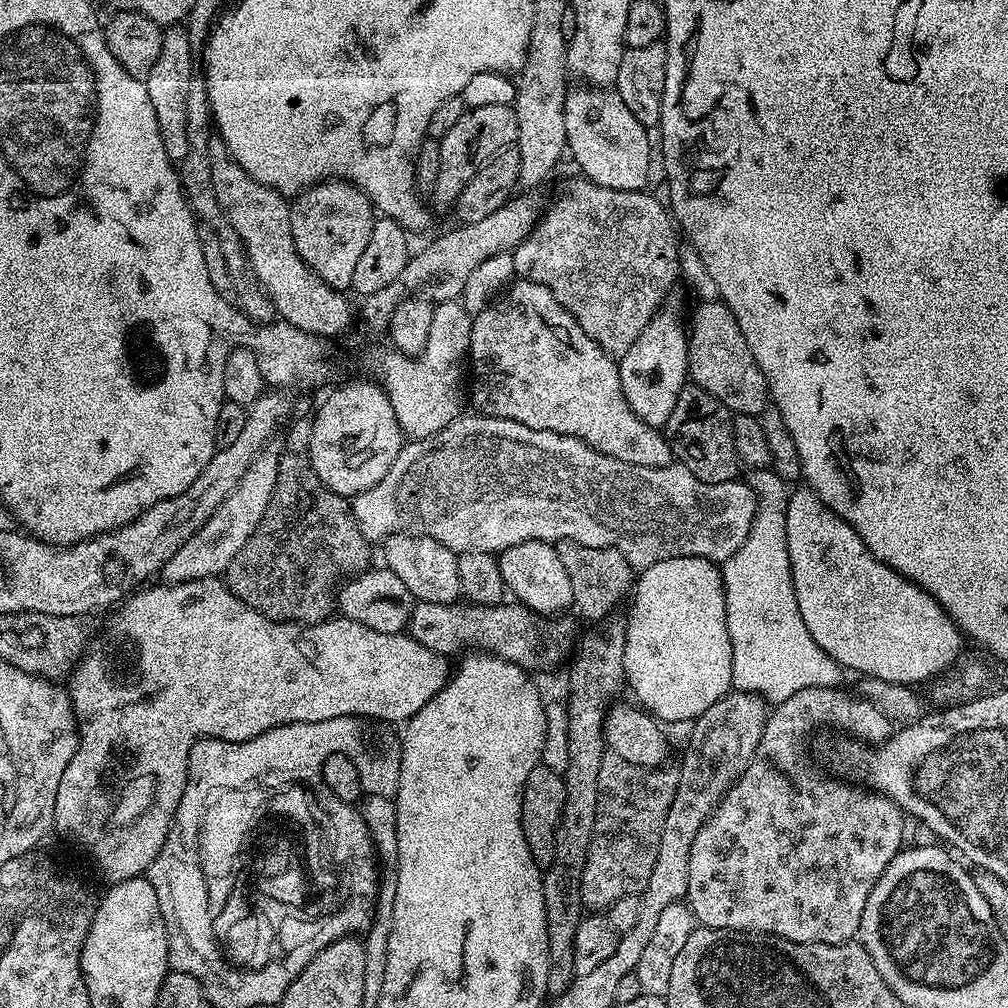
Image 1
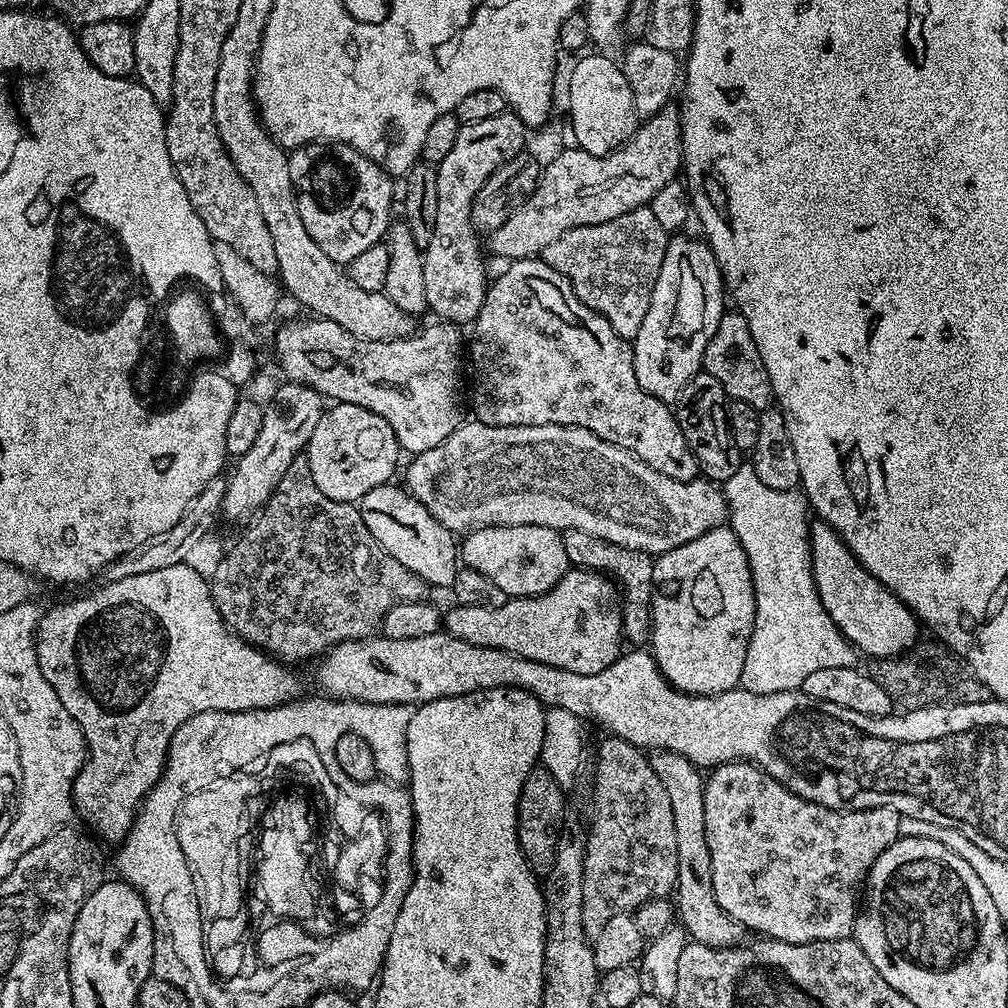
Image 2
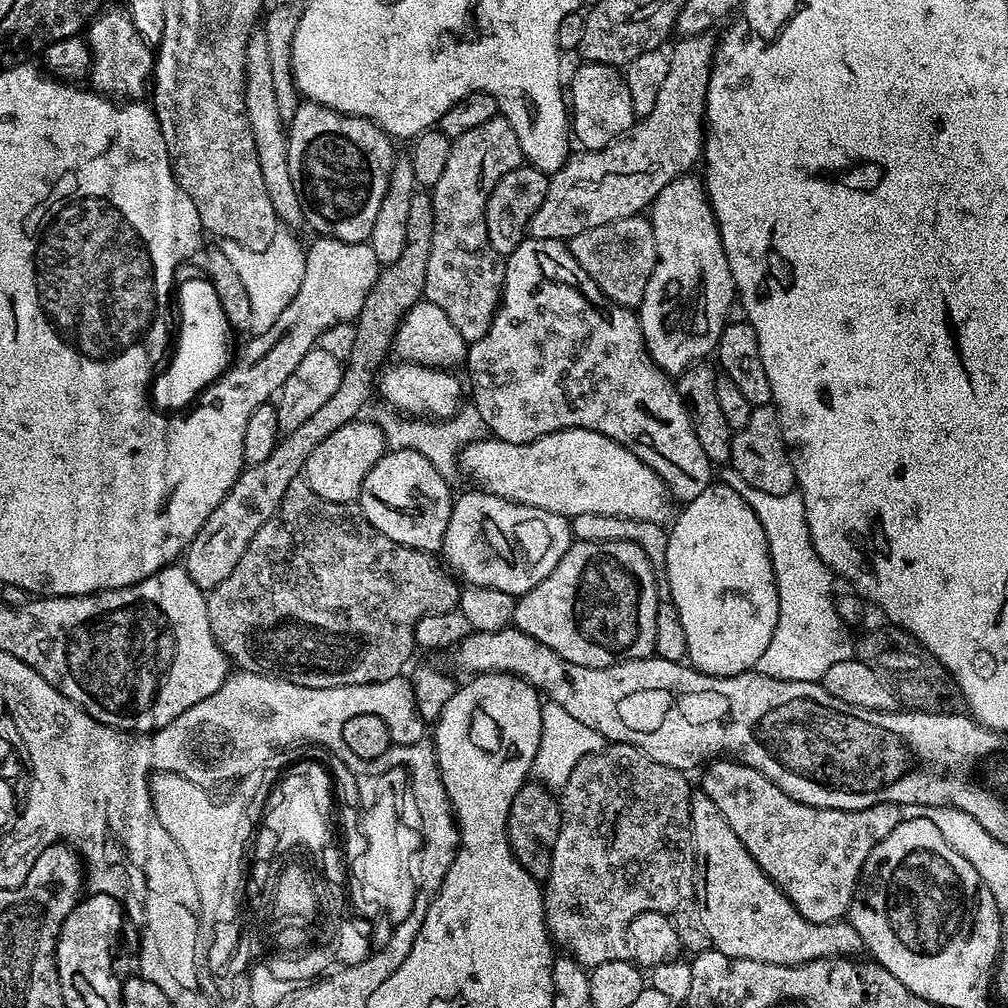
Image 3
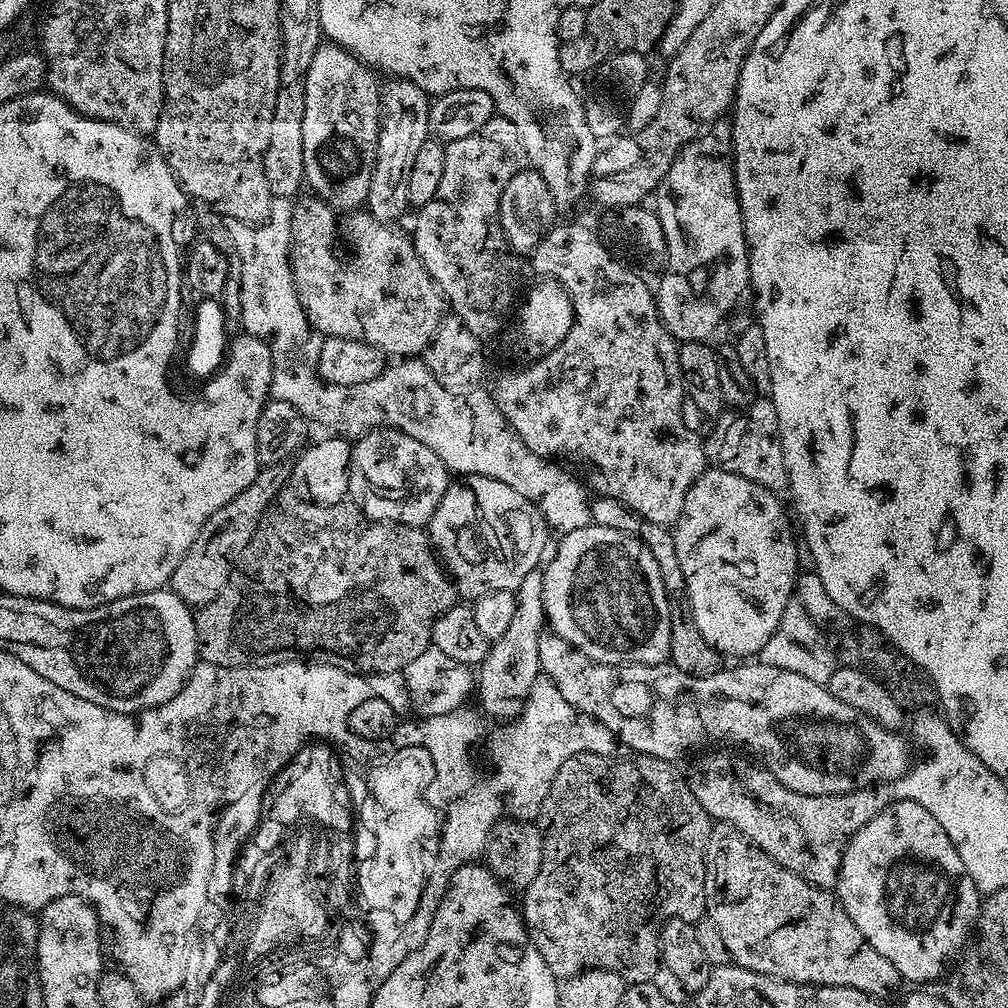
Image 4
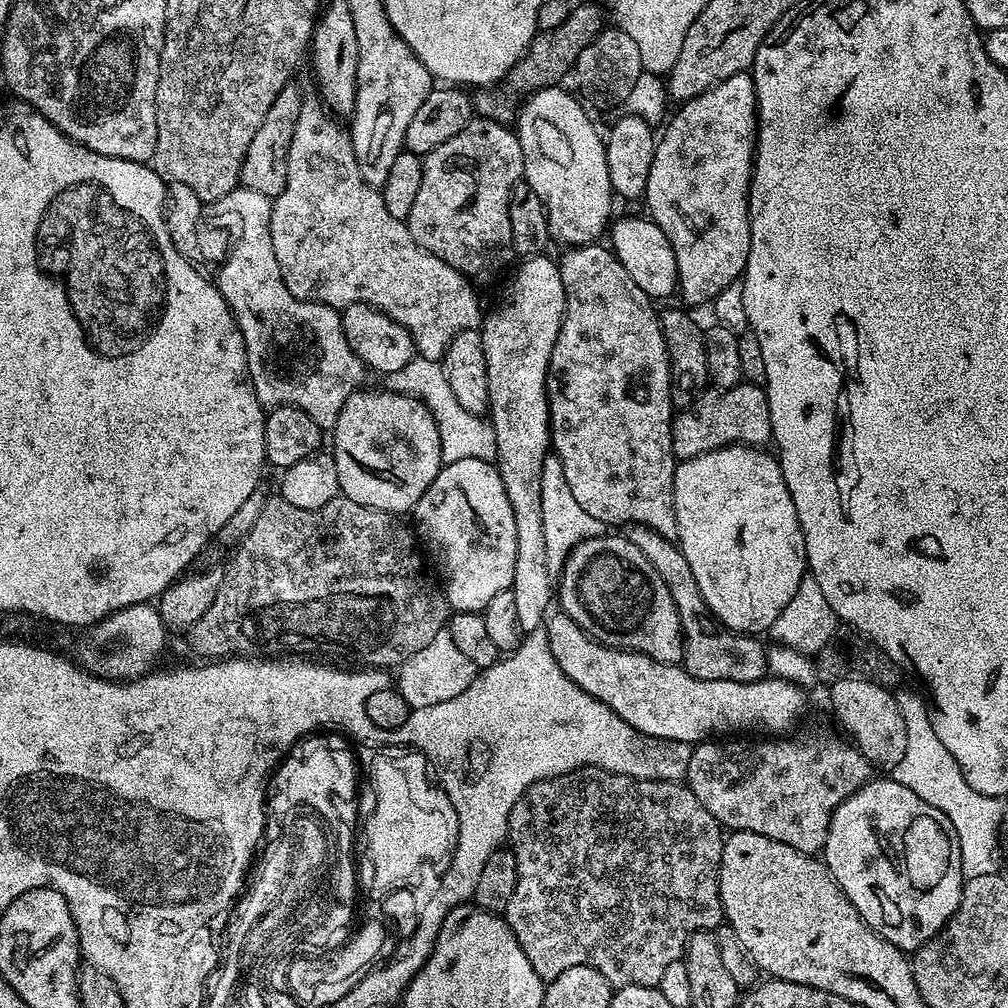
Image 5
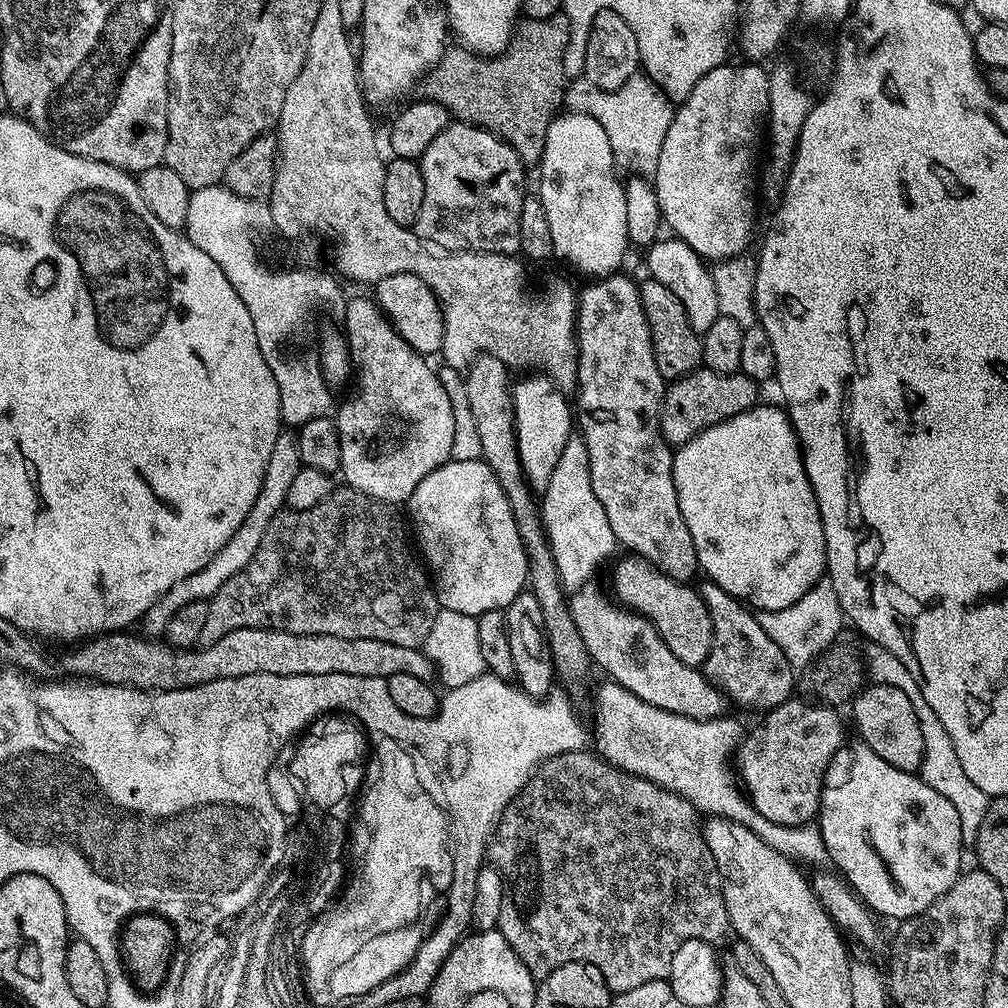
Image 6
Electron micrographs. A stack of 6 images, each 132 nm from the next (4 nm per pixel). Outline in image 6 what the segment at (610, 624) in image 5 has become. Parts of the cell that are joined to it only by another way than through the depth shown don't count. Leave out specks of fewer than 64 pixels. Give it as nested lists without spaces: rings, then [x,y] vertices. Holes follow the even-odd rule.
[[[628,554],[625,557],[625,560],[617,562],[616,569],[612,572],[611,595],[623,607],[632,609],[639,616],[647,616],[658,630],[662,642],[670,646],[678,662],[686,662],[686,666],[691,668],[703,666],[714,642],[714,626],[710,610],[699,591],[695,587],[688,588],[692,586],[685,581],[662,574],[662,570],[658,570],[641,556]]]

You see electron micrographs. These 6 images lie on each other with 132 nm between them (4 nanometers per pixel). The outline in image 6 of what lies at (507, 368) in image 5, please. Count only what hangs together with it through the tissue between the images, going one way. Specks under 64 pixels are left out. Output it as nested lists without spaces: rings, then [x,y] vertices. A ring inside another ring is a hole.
[[[535,374],[512,384],[512,401],[516,419],[516,439],[520,441],[518,454],[529,485],[536,490],[547,489],[552,472],[560,461],[561,451],[570,439],[568,423],[573,423],[574,408],[563,391],[546,375]]]

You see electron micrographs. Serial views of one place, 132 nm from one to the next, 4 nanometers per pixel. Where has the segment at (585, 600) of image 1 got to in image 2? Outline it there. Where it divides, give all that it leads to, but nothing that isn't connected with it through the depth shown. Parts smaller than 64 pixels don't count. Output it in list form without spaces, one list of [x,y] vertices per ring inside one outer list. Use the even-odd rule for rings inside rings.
[[[566,528],[563,529],[562,535],[566,546],[566,558],[572,568],[603,570],[609,577],[614,578],[622,593],[622,615],[627,643],[632,646],[647,645],[652,634],[653,557],[642,550],[632,550],[626,546],[618,546],[614,542],[596,540],[594,534],[586,534],[586,530]]]

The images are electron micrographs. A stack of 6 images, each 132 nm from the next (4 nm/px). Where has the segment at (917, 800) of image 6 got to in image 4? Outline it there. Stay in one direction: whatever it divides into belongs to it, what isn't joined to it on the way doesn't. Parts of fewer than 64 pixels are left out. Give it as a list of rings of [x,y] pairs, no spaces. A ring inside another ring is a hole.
[[[909,800],[895,801],[852,836],[844,847],[835,891],[840,905],[850,914],[850,922],[862,930],[862,938],[889,960],[901,978],[913,980],[916,986],[927,985],[927,980],[939,981],[945,975],[949,965],[965,951],[980,918],[982,893],[974,886],[974,878],[966,874],[954,842],[930,810]]]

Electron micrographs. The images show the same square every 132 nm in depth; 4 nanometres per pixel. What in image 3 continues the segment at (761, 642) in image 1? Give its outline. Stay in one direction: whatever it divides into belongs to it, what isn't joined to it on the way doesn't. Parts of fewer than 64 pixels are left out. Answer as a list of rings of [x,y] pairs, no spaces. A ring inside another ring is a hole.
[[[731,466],[725,467],[723,472],[723,484],[746,498],[754,514],[758,514],[762,530],[766,530],[778,590],[778,626],[774,626],[774,638],[770,638],[770,646],[766,646],[762,658],[758,658],[755,671],[779,680],[823,681],[830,666],[853,659],[854,636],[848,633],[851,632],[849,625],[842,622],[836,609],[832,592],[834,574],[814,550],[802,494],[798,490],[790,494],[765,494],[763,490],[754,490]]]

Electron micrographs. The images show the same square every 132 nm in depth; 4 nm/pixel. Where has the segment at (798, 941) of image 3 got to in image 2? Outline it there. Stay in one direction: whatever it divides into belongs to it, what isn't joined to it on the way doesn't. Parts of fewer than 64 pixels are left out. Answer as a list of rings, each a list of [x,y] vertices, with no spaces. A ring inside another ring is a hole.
[[[653,751],[650,763],[658,782],[670,798],[670,810],[674,810],[674,830],[678,838],[678,878],[674,889],[675,915],[685,932],[697,944],[711,948],[735,948],[745,939],[746,929],[730,914],[718,906],[710,883],[710,854],[704,837],[706,810],[704,809],[704,781],[701,769],[682,754]]]

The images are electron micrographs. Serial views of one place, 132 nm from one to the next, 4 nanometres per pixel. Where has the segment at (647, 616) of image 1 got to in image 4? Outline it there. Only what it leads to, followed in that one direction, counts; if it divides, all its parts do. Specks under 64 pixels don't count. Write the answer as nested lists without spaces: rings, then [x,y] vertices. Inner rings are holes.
[[[709,467],[697,478],[694,486],[690,486],[690,490],[686,494],[686,502],[682,506],[682,514],[676,519],[672,537],[676,547],[676,557],[682,566],[682,574],[686,582],[688,609],[692,611],[692,621],[698,626],[698,632],[702,634],[704,641],[711,648],[716,649],[721,657],[752,658],[759,654],[762,646],[766,646],[766,642],[770,642],[770,634],[774,634],[774,630],[778,630],[778,622],[782,622],[782,614],[786,610],[786,606],[793,603],[796,577],[801,565],[799,566],[800,560],[796,557],[796,540],[792,537],[794,524],[793,521],[792,524],[788,521],[788,516],[784,513],[783,506],[780,505],[780,499],[781,497],[777,493],[755,484],[752,480],[742,478],[738,474],[730,474],[721,468]]]

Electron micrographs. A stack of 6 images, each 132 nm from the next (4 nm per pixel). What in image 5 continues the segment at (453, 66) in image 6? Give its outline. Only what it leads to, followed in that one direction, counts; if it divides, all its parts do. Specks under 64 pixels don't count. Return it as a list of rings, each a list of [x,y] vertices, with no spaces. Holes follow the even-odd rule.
[[[577,3],[572,9],[570,18],[566,18],[566,22],[562,22],[562,26],[549,32],[541,31],[528,47],[528,53],[508,73],[506,80],[507,83],[512,83],[512,89],[509,92],[503,92],[503,87],[496,86],[491,90],[477,91],[480,93],[475,93],[474,96],[475,111],[485,120],[496,120],[499,124],[511,125],[518,116],[520,92],[531,94],[539,92],[541,88],[559,85],[568,73],[575,69],[582,50],[586,50],[606,27],[605,9],[601,8],[596,4]]]

